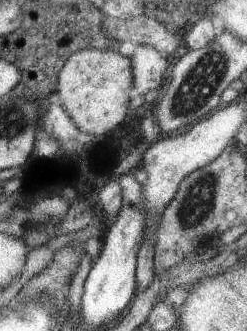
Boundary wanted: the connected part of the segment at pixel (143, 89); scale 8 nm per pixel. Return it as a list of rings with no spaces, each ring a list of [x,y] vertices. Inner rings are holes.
[[[144,44],[137,45],[130,59],[134,94],[145,95],[152,89],[160,89],[164,73],[170,67],[170,59]]]

